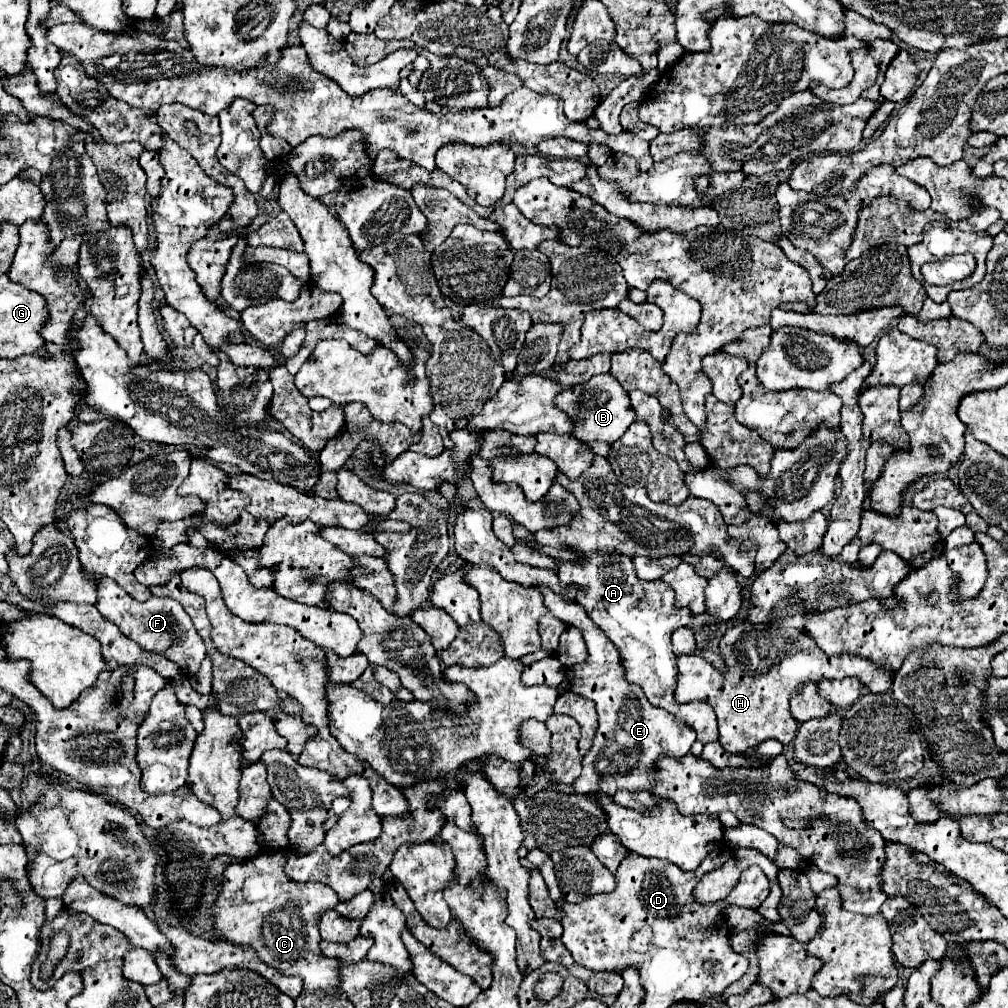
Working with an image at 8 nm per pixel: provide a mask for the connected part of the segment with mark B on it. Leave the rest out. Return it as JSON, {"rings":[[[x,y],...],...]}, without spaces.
{"rings":[[[610,373],[594,375],[594,379],[586,383],[572,385],[570,389],[562,391],[562,395],[558,395],[556,403],[558,407],[562,407],[562,411],[566,411],[566,415],[570,415],[570,419],[578,419],[578,427],[574,427],[574,437],[584,443],[592,443],[592,441],[614,443],[636,421],[628,393]]]}

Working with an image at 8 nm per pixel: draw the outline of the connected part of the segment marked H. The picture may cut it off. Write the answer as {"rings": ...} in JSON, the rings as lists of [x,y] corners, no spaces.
{"rings":[[[742,621],[728,627],[724,639],[728,639],[728,655],[722,653],[726,671],[718,671],[718,667],[700,655],[678,655],[678,687],[674,697],[678,703],[704,701],[714,709],[720,723],[720,745],[728,753],[744,753],[764,739],[776,739],[782,745],[788,745],[798,729],[788,703],[794,691],[802,689],[802,683],[858,677],[872,693],[884,693],[892,685],[892,675],[882,671],[882,667],[860,655],[846,653],[830,657],[800,629]]]}

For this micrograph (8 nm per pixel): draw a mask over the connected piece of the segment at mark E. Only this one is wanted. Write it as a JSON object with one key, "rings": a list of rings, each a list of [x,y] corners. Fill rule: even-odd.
{"rings":[[[540,587],[544,595],[544,603],[548,611],[562,619],[564,623],[570,623],[576,627],[586,641],[590,657],[586,663],[574,665],[566,671],[566,677],[570,681],[570,691],[576,695],[588,697],[596,703],[598,711],[598,733],[594,737],[594,745],[588,751],[588,755],[582,759],[582,775],[574,781],[576,793],[604,793],[614,795],[616,791],[650,791],[658,779],[658,767],[656,761],[662,755],[670,757],[684,757],[692,743],[696,741],[696,733],[684,725],[682,721],[676,721],[668,711],[662,711],[648,703],[642,689],[638,685],[630,685],[620,667],[620,653],[610,643],[610,639],[590,621],[584,607],[566,601],[562,595],[550,591],[548,587]]]}

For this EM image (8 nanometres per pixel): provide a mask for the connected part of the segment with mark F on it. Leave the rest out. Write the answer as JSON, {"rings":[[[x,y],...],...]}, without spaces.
{"rings":[[[102,577],[98,581],[98,611],[108,621],[116,623],[118,629],[136,641],[140,647],[146,647],[146,651],[158,651],[160,655],[166,655],[172,663],[176,663],[182,671],[182,675],[196,675],[200,669],[200,663],[206,655],[206,647],[202,643],[202,637],[198,631],[194,631],[194,623],[190,615],[184,611],[184,607],[172,599],[172,597],[156,597],[152,595],[148,601],[136,601],[132,599],[118,583],[114,583],[108,577]]]}

